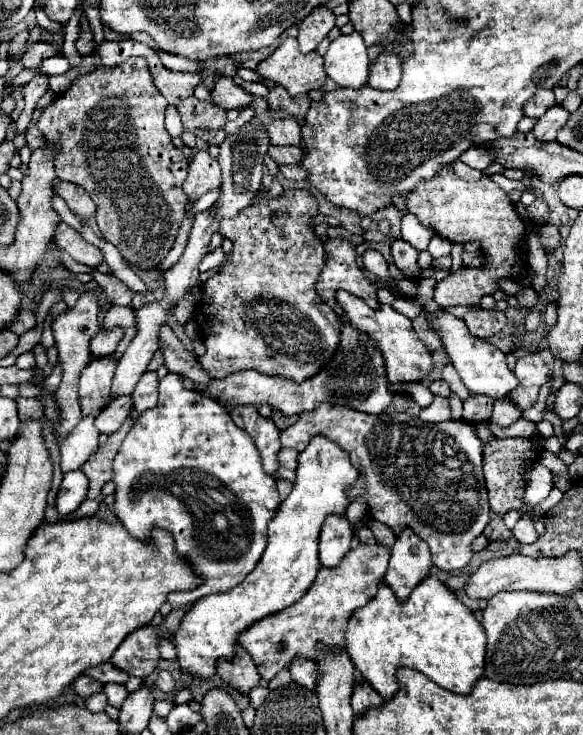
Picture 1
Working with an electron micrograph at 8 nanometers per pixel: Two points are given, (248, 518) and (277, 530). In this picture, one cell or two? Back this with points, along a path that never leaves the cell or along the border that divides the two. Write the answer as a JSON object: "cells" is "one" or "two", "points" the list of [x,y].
{"cells":"two","points":[[221,593],[229,592],[234,586],[237,586],[260,561],[262,554],[266,551],[268,524],[276,517],[276,512],[281,502]]}

